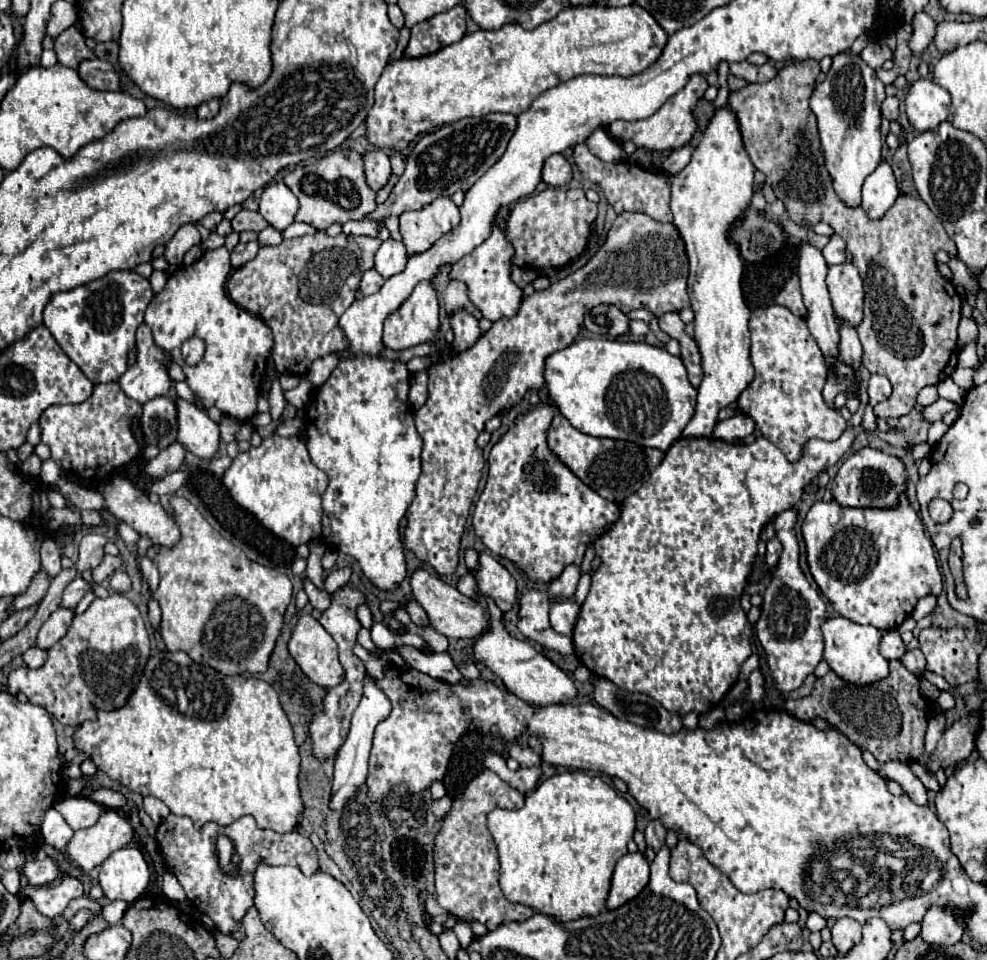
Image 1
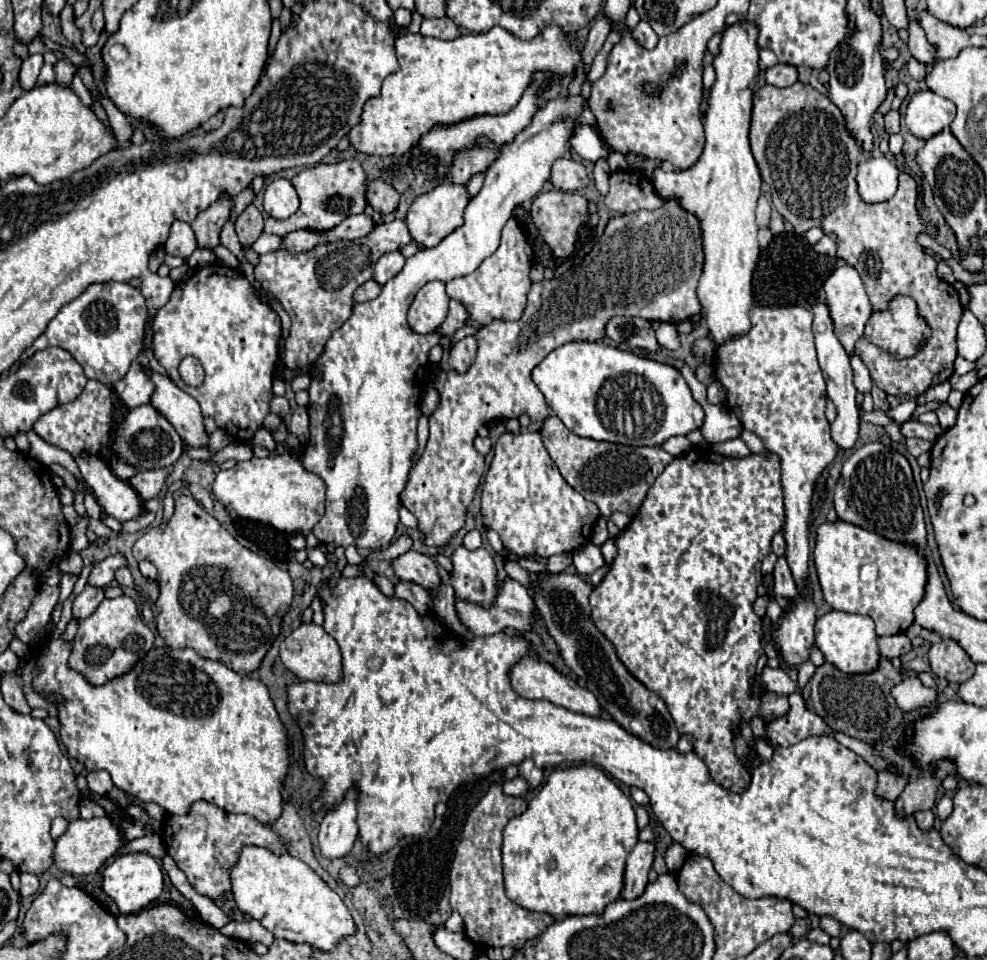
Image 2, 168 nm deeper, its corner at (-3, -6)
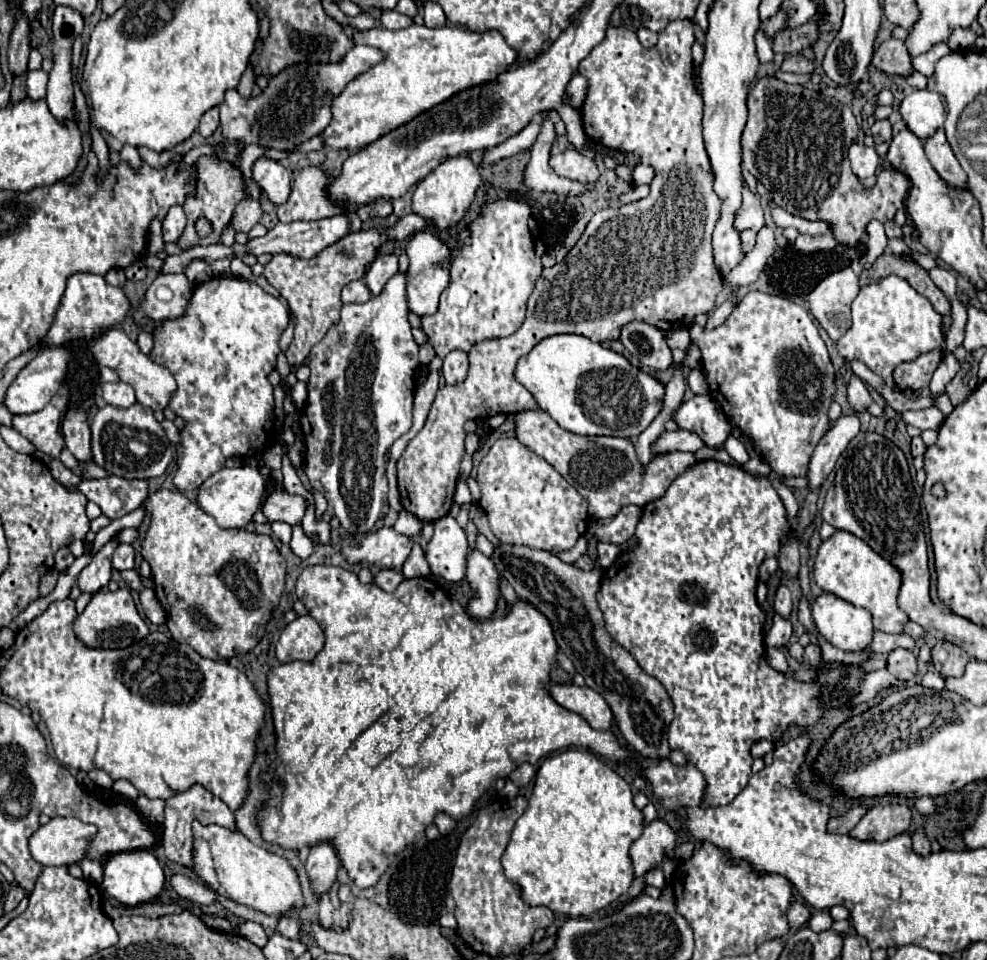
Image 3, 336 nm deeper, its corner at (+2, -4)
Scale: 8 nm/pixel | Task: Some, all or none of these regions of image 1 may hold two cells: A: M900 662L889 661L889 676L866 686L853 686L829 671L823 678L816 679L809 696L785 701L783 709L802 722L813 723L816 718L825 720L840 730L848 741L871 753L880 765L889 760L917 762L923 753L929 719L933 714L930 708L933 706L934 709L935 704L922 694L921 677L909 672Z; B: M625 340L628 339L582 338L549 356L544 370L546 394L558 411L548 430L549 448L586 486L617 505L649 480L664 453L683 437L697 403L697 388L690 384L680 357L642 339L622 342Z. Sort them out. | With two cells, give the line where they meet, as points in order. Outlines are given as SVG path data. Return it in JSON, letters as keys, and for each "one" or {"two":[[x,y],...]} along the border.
{"A":"one","B":{"two":[[558,413],[590,435],[624,439],[642,446],[655,447],[663,453]]}}

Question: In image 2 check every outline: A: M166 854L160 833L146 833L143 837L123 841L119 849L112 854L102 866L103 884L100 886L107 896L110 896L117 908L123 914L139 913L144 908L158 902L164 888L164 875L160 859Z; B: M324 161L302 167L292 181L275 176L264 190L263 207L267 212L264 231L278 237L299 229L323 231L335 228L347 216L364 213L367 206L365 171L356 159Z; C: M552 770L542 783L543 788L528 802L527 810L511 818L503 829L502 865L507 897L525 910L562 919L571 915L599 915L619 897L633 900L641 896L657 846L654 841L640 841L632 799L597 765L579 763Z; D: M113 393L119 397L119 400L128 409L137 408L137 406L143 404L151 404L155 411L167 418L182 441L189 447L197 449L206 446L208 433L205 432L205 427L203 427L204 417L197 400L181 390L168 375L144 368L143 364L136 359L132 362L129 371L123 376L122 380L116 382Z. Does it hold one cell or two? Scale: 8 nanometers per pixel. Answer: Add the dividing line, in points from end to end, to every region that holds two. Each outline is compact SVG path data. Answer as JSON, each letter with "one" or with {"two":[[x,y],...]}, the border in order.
{"A":{"two":[[158,860],[144,851],[127,852],[118,856],[102,870]]},"B":{"two":[[292,181],[291,183],[299,201],[297,209],[281,220],[269,219]]},"C":{"two":[[640,841],[630,850],[626,857],[621,896]]},"D":{"two":[[144,368],[144,373],[154,386],[148,403]]}}

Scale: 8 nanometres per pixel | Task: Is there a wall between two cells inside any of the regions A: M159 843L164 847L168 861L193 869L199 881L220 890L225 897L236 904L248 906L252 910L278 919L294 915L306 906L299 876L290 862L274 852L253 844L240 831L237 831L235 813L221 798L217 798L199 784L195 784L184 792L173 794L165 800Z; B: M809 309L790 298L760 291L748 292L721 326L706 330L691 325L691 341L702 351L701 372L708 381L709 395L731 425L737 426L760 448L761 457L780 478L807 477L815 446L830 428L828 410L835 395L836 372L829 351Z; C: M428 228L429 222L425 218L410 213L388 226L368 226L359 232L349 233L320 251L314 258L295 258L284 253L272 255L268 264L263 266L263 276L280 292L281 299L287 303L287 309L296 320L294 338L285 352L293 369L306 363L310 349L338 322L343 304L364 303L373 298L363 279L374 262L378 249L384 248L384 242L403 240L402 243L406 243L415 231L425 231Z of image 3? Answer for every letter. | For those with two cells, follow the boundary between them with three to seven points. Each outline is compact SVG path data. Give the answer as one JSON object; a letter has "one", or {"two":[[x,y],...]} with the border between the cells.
{"A":{"two":[[236,831],[213,823],[202,824],[197,819],[192,824],[193,868]]},"B":"one","C":{"two":[[362,279],[353,279],[341,290],[340,300],[343,303]]}}

